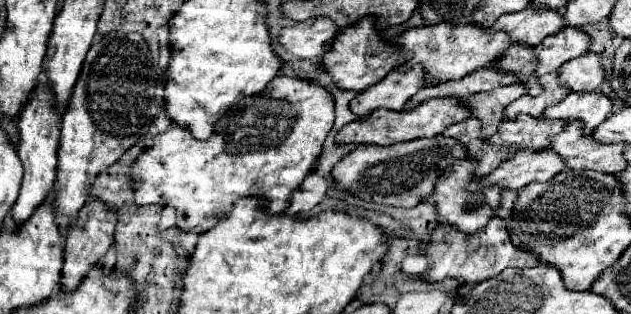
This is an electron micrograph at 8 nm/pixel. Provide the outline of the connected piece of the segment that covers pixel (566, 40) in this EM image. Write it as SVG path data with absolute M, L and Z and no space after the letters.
M562 29L550 37L544 37L540 45L534 47L534 55L538 59L536 77L556 71L564 61L580 57L588 51L590 37L580 29Z

